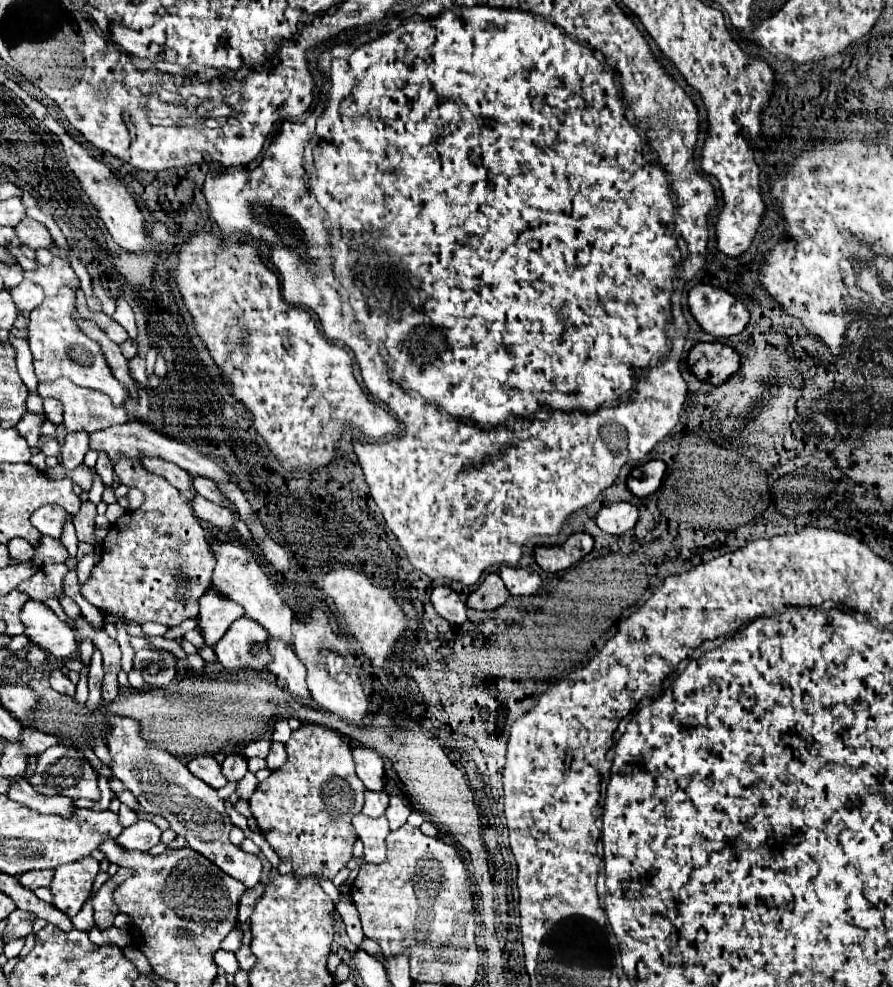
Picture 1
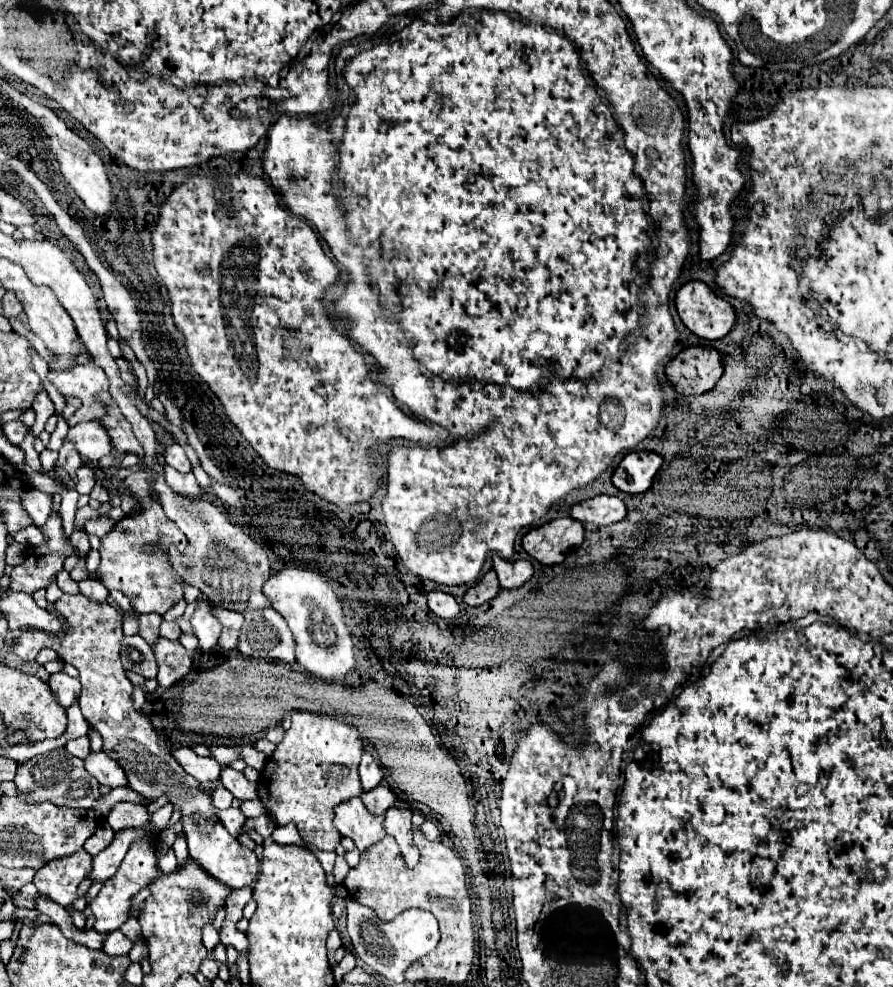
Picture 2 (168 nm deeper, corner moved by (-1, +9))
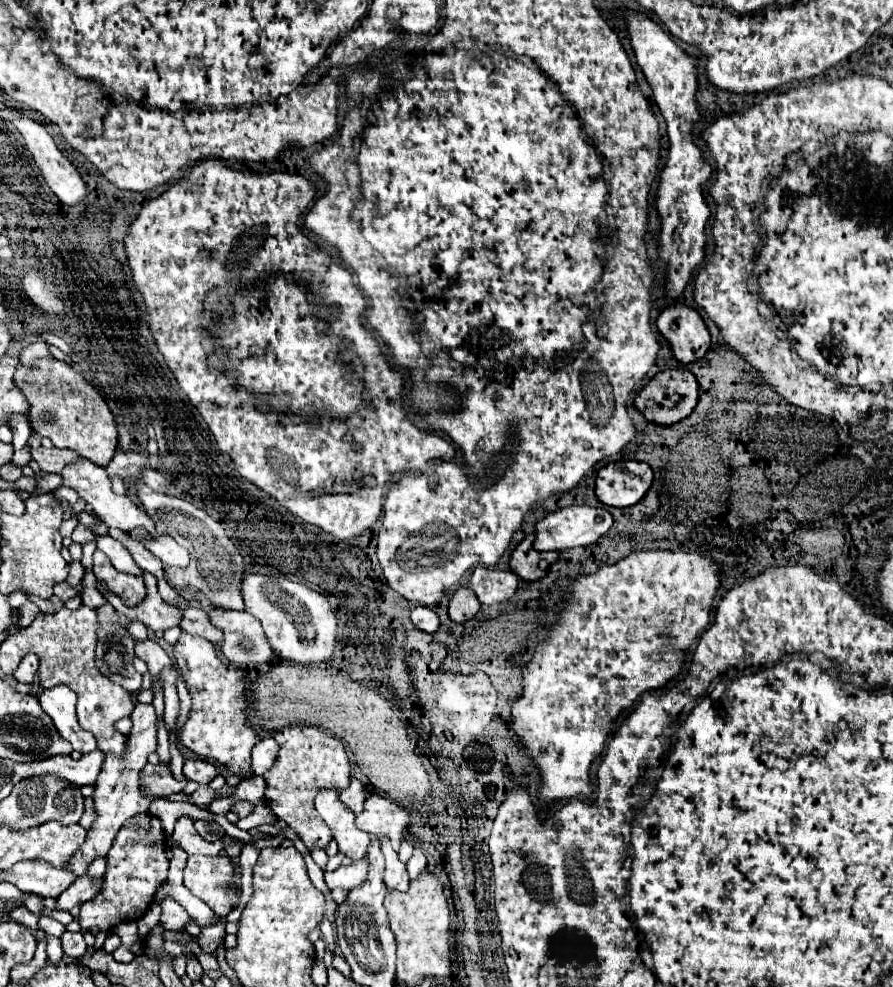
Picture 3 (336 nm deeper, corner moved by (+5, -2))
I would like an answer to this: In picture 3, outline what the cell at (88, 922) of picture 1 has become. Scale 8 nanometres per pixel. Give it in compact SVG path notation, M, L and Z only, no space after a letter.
M65 932L61 936L61 946L63 946L63 954L67 954L69 958L81 958L87 952L87 944L81 932Z

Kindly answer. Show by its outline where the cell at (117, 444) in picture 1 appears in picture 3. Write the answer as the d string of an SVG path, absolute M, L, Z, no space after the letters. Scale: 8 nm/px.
M31 448L31 460L37 462L37 466L41 468L43 474L57 474L61 472L63 466L71 464L73 460L77 460L77 452L73 450L61 450L61 448Z

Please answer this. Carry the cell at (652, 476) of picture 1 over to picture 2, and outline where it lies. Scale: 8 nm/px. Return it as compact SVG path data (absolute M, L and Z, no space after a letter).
M653 451L627 453L613 473L613 485L625 493L643 493L653 485L653 479L663 463L663 457Z

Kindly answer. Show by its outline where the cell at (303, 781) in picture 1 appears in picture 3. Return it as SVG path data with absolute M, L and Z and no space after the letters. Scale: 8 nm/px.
M289 726L283 730L285 744L281 746L277 760L263 774L267 782L265 804L293 828L307 848L325 848L333 838L327 824L317 816L313 798L321 788L335 788L341 792L349 786L351 764L345 746L335 736L313 726Z

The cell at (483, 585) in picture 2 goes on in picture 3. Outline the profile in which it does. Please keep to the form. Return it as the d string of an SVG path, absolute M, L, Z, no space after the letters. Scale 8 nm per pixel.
M459 588L451 602L449 602L449 618L453 622L465 622L471 620L481 608L481 602L477 600L477 596L473 596L473 592L469 592L469 588Z

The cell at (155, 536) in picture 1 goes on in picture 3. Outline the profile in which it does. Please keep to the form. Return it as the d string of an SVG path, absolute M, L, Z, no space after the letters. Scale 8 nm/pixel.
M97 550L93 556L93 574L117 596L121 596L121 600L127 606L137 606L143 598L145 598L145 584L141 576L131 576L125 572L119 572L113 568L113 564L109 562L109 558Z

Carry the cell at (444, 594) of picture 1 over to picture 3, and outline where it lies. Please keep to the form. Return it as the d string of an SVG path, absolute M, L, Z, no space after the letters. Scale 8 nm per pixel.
M417 606L411 610L411 622L417 630L421 632L427 632L427 634L435 634L437 628L439 628L439 618L433 610L425 608L425 606Z

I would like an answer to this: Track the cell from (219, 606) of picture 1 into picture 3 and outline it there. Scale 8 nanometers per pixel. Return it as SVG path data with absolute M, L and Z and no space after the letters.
M185 632L173 646L173 658L187 682L187 690L193 700L189 716L179 730L181 744L197 756L211 758L217 764L225 766L227 776L251 778L251 750L261 738L255 726L243 716L249 706L249 680L245 678L245 670L229 666L225 660L221 660L217 656L215 644L211 644L209 640Z

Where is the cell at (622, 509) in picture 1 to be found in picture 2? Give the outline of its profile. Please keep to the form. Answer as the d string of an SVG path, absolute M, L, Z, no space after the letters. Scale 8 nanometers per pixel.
M597 495L593 499L581 501L571 507L571 517L581 523L593 523L593 525L611 525L617 521L623 521L627 515L627 507L619 497L611 495Z

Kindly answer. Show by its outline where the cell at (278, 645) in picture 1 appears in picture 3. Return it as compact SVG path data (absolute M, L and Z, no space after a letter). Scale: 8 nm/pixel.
M193 586L173 588L173 590L175 590L181 598L189 600L189 602L191 602L191 600L197 600L197 602L199 602L199 608L207 612L207 616L209 616L209 620L213 622L213 626L223 632L221 652L223 652L223 656L225 656L229 662L233 662L233 664L237 664L237 666L241 666L241 668L247 668L247 670L259 668L259 666L263 666L263 664L271 664L271 660L273 660L275 654L273 654L273 648L269 646L269 642L265 640L263 628L261 628L261 624L259 624L257 618L253 618L253 616L247 614L247 612L237 612L237 610L225 610L225 608L211 606L209 600L207 600L201 592L197 592L197 588L193 588Z

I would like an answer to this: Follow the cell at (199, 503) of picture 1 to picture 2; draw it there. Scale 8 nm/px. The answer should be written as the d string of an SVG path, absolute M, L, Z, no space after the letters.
M165 465L165 479L167 479L167 485L179 493L179 495L187 495L187 497L201 497L203 493L203 487L197 483L195 475L189 473L189 475L183 475L179 471L175 471L173 467Z

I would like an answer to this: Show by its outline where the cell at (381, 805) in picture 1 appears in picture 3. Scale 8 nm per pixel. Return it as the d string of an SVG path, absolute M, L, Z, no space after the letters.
M371 794L365 800L365 810L355 818L355 824L367 834L389 838L395 852L399 852L401 840L407 836L411 826L411 814L403 804L381 794Z

